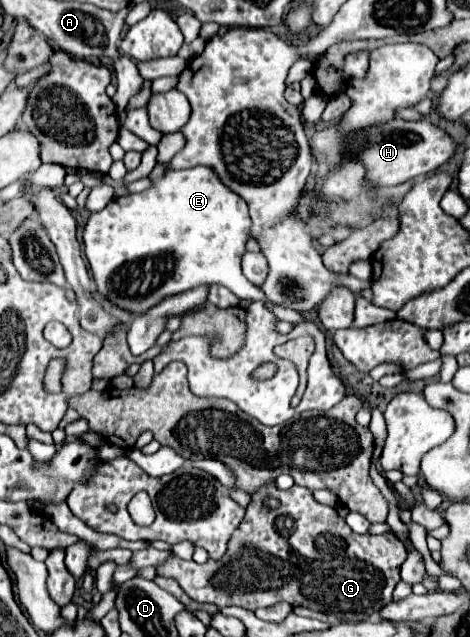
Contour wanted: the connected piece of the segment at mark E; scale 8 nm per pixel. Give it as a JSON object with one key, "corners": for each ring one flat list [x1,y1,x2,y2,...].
{"corners":[[209,166,165,170,151,188,113,198,103,210,93,212,83,230,95,290,121,310,141,316,169,296,197,286,221,284,237,298,265,302,277,318,293,326,305,317,290,308,271,304,241,272,241,258,251,240,247,202,227,188]]}

